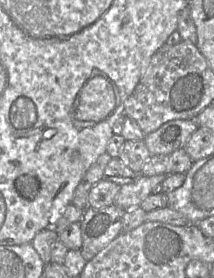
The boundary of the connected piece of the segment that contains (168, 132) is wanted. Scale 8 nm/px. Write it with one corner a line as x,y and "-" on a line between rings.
192,119
171,120
147,134
144,142
151,155
170,155
175,150
184,148
192,133
198,128
196,121

